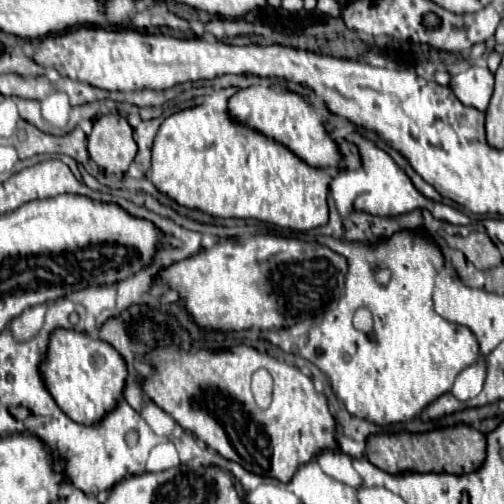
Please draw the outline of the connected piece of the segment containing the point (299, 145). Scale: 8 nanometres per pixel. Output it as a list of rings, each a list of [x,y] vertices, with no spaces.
[[[250,86],[244,90],[238,90],[228,100],[228,114],[242,126],[252,128],[260,134],[264,134],[270,140],[276,140],[284,144],[290,152],[294,152],[300,160],[304,160],[310,166],[338,166],[340,152],[334,140],[324,130],[322,120],[314,114],[314,110],[306,104],[306,100],[294,92],[266,88],[266,86]]]

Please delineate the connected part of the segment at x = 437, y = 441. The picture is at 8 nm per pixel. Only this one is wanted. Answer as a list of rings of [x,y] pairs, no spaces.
[[[458,424],[454,428],[432,430],[426,434],[380,434],[368,440],[366,458],[388,474],[402,472],[446,472],[446,474],[470,474],[478,470],[486,454],[486,436],[472,426]]]

